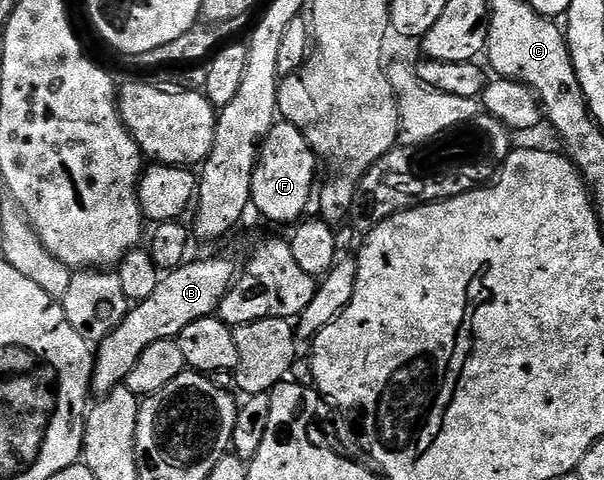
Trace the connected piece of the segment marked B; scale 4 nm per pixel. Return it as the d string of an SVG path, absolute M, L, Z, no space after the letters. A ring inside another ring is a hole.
M201 258L198 262L186 261L175 270L168 271L158 281L155 292L147 296L147 300L136 303L126 314L125 319L111 332L111 336L99 343L95 350L95 361L93 364L93 389L92 393L97 396L110 394L116 386L122 385L128 379L131 368L135 368L135 363L151 344L159 340L172 338L177 340L180 334L189 324L204 317L214 316L221 309L221 301L227 296L227 292L233 286L239 274L239 266L236 266L229 258Z

